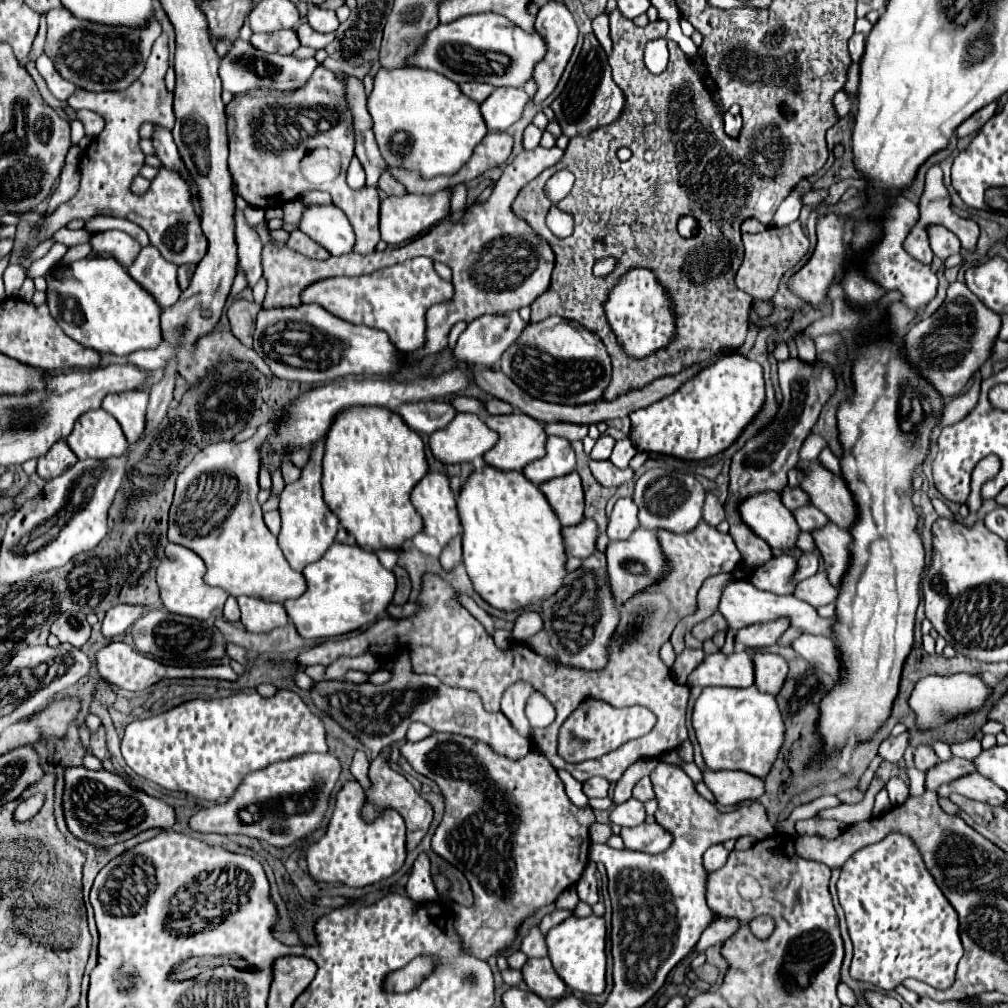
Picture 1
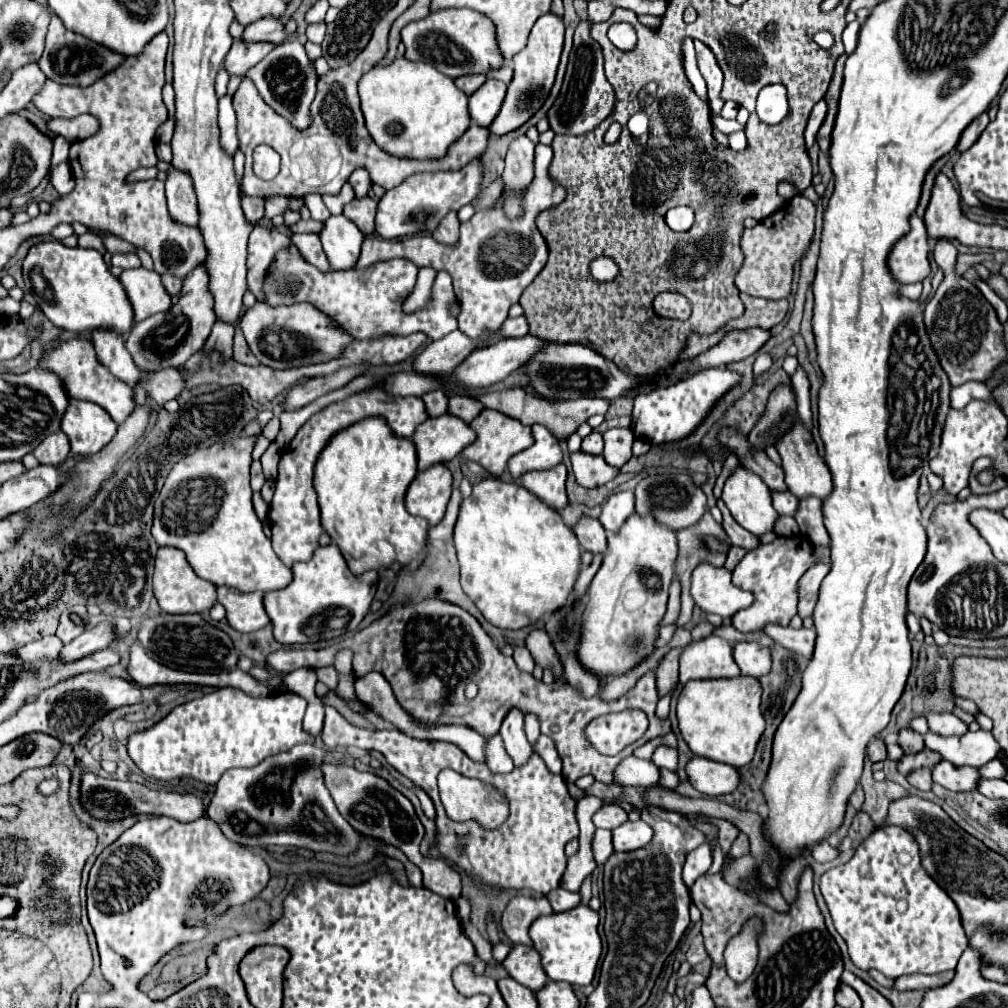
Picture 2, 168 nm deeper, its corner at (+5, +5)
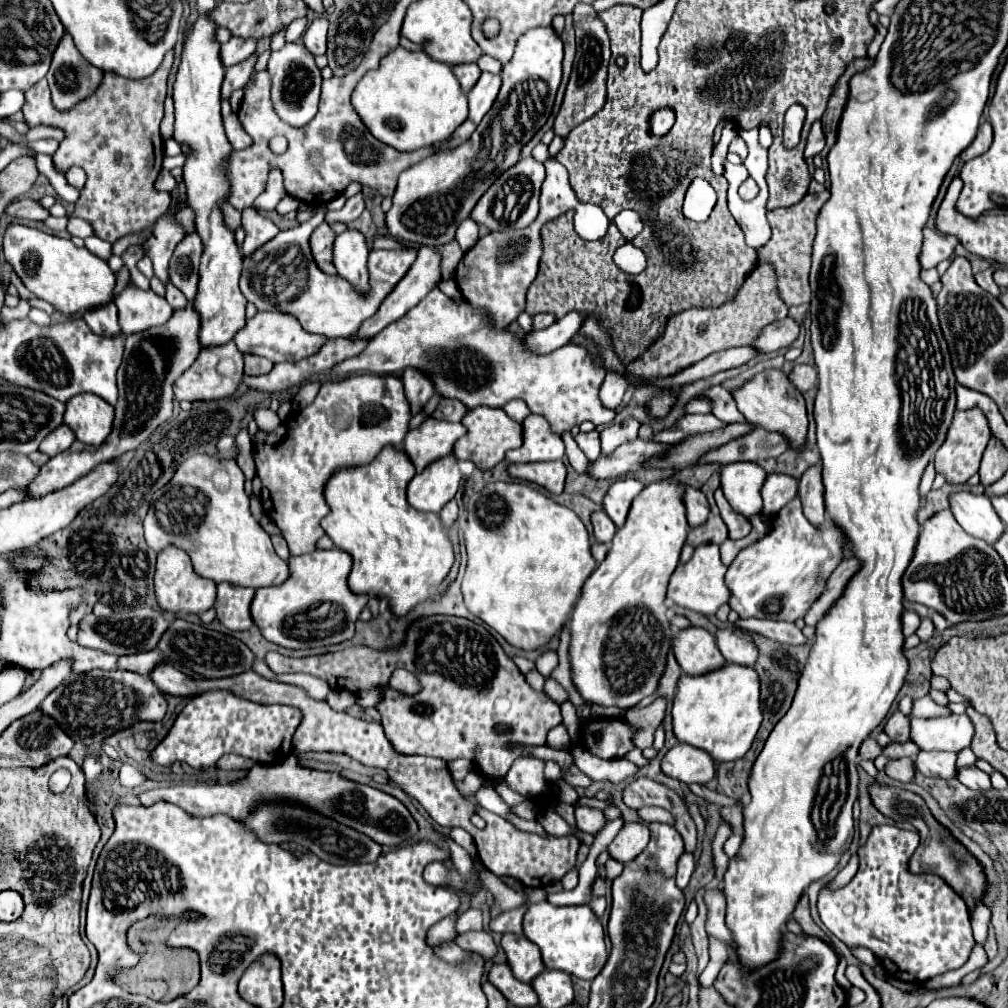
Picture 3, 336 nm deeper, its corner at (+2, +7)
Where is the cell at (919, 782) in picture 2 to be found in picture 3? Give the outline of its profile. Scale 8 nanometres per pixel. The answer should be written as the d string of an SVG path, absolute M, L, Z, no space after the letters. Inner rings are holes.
M892 759L888 761L888 765L884 767L884 773L900 783L908 783L914 777L914 769L912 769L912 759Z

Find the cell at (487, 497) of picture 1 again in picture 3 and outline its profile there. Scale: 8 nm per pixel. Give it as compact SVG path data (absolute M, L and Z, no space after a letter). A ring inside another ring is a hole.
M490 483L472 495L464 543L468 565L462 593L468 611L524 651L546 645L562 631L584 581L596 569L580 517L522 483Z

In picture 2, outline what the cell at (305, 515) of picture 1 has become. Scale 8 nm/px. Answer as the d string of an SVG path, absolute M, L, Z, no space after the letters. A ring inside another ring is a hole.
M369 389L369 391L355 393L339 403L331 403L319 413L315 413L297 431L289 447L281 453L277 491L269 505L269 521L273 531L273 537L271 537L273 549L287 567L291 567L297 561L309 561L309 557L313 557L313 551L319 547L319 537L323 533L321 509L319 509L317 493L313 489L313 467L315 467L317 455L321 453L323 445L327 445L331 435L371 415L383 415L389 427L393 429L393 433L399 433L401 437L413 437L415 429L429 419L427 407L421 401L421 397L393 397L381 389Z

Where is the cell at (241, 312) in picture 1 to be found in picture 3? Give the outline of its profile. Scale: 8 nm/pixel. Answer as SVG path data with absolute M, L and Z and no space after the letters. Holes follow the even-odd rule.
M246 355L246 357L244 357L244 363L246 363L244 371L246 371L246 375L250 375L250 377L266 375L266 373L272 371L272 367L274 367L268 359L258 357L258 355Z

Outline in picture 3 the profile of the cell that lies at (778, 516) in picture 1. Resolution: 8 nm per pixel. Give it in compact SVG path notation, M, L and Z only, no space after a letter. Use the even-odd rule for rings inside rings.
M750 461L728 463L720 471L720 487L732 509L744 517L760 513L762 499L760 487L766 479L766 471Z

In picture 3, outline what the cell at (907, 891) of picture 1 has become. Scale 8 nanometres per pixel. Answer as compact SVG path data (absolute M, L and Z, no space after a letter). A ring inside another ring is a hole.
M890 825L872 827L864 847L858 849L860 869L854 879L838 891L822 889L818 897L818 913L822 923L848 947L868 947L878 959L888 977L906 983L922 983L946 971L962 967L974 947L970 913L964 899L938 875L912 875L908 871L908 859L916 851L920 835Z

